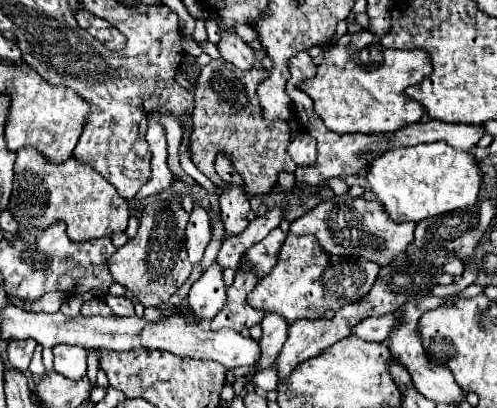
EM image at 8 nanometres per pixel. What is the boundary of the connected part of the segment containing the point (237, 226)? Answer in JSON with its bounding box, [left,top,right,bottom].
[218,155,248,235]

